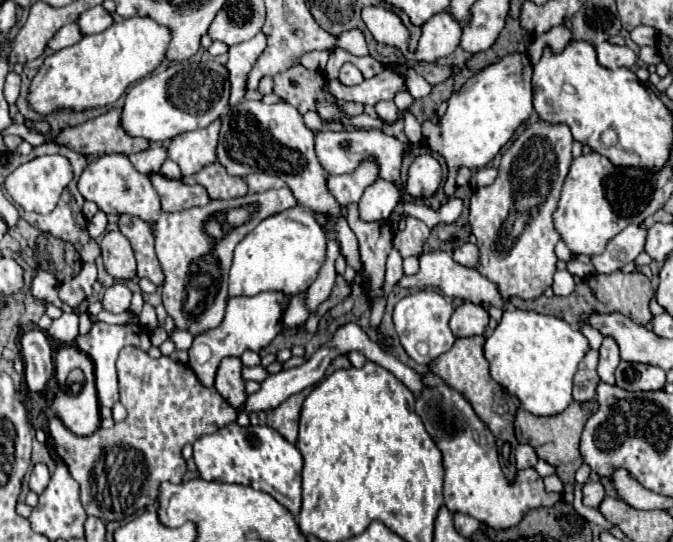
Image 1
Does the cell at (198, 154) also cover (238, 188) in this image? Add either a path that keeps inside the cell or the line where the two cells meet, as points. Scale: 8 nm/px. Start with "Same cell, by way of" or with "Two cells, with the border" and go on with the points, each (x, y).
Two cells, with the border (183, 177), (197, 174), (202, 168), (207, 168), (210, 164), (214, 164), (217, 161)

